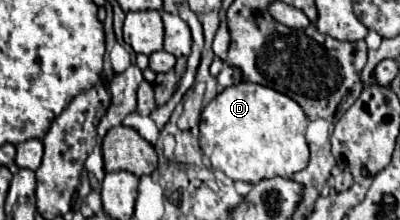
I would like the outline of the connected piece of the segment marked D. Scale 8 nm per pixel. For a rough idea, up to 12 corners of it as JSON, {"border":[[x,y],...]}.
{"border":[[258,83],[218,93],[200,147],[232,181],[308,165],[302,107]]}

